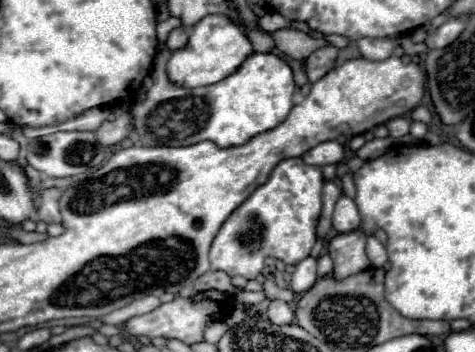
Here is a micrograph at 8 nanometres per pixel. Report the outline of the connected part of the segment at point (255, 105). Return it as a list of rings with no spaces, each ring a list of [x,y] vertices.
[[[168,50],[156,54],[152,68],[154,86],[146,92],[142,102],[130,106],[138,142],[142,146],[150,146],[150,134],[158,146],[190,146],[202,140],[212,140],[222,148],[240,146],[252,140],[252,136],[282,124],[294,106],[294,72],[290,64],[274,52],[252,52],[234,74],[202,88],[180,88],[172,84],[166,76],[168,56]]]

